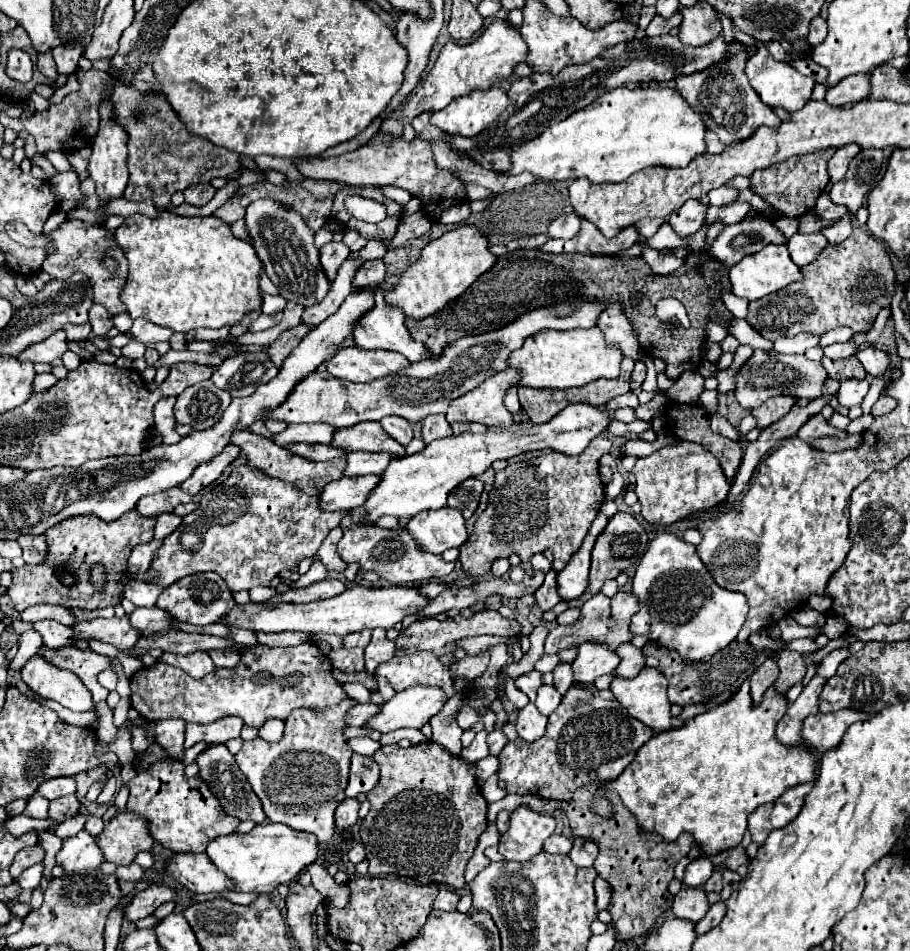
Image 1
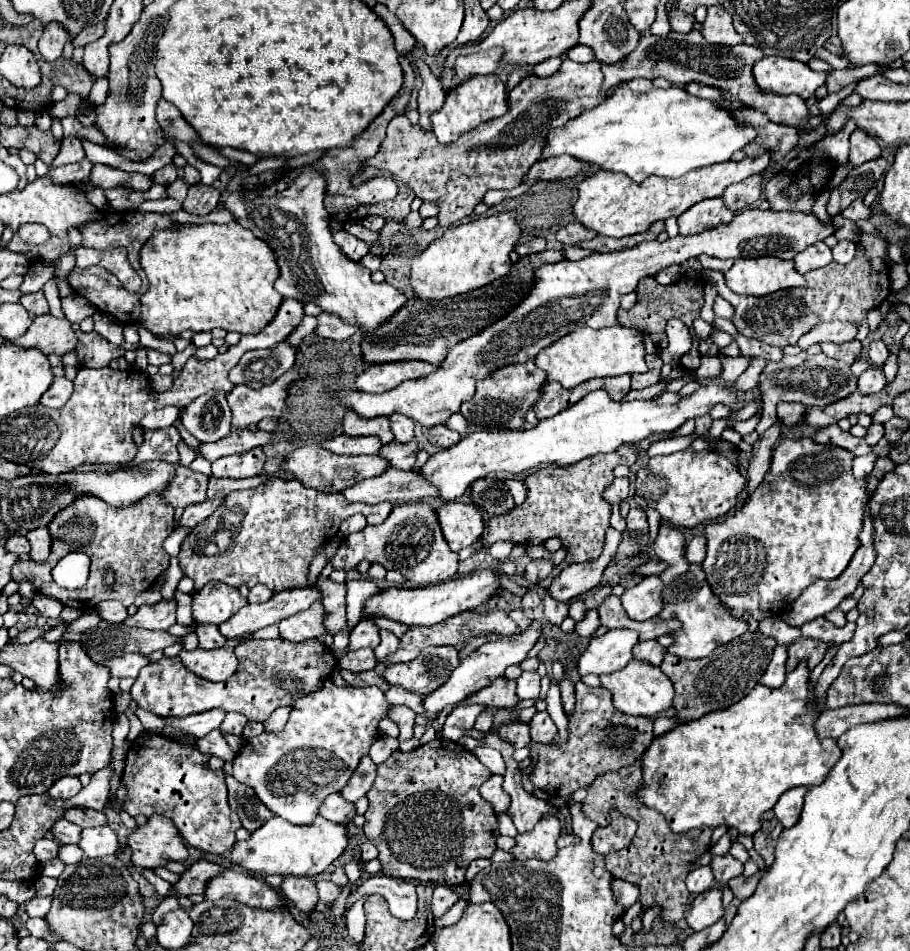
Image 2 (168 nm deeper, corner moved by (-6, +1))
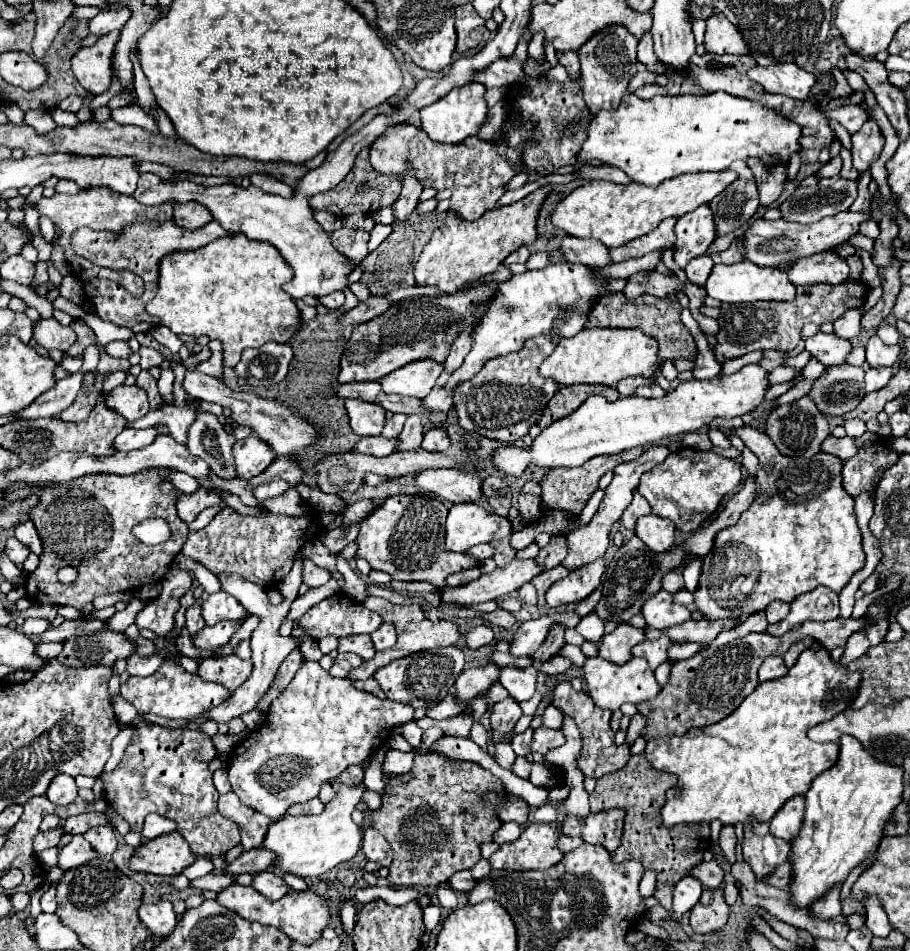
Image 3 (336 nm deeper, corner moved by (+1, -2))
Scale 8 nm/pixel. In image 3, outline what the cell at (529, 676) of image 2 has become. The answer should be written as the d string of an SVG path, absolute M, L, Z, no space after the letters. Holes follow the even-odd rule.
M510 664L510 666L502 666L498 682L508 690L508 694L512 698L516 698L518 702L524 702L534 694L536 676L538 676L538 672L534 666L518 668L518 666Z

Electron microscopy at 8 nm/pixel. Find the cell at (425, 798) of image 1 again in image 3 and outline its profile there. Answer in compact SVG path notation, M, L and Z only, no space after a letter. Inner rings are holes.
M428 752L424 756L414 758L412 768L414 780L412 782L400 782L396 774L386 774L386 796L382 798L382 810L378 812L364 812L366 826L372 826L378 830L392 846L394 860L390 866L390 884L392 886L418 886L418 888L430 888L444 884L452 874L462 870L470 870L480 860L480 846L486 842L492 842L494 832L502 826L502 820L496 814L494 806L488 806L482 796L488 792L506 792L504 784L488 770L484 770L480 764L474 762L456 762L448 760L440 754Z

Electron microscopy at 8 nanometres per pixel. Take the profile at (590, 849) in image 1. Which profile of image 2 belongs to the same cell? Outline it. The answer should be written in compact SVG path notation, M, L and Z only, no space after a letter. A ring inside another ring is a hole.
M611 809L609 811L611 823L605 829L597 829L591 837L591 845L593 851L599 855L609 855L613 851L619 851L623 847L627 847L637 831L635 821L631 821L631 817L623 817L619 811Z

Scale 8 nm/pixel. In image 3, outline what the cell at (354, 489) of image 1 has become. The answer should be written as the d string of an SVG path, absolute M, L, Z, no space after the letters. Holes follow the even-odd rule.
M426 470L416 476L414 484L422 492L432 492L454 504L476 502L482 496L482 480L476 474L466 474L460 470Z

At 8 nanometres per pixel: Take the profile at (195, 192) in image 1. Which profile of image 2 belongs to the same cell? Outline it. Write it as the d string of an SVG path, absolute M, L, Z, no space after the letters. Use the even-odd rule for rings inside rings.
M195 183L189 187L189 195L183 201L183 211L193 215L209 215L215 209L219 197L221 197L219 189L205 183Z

